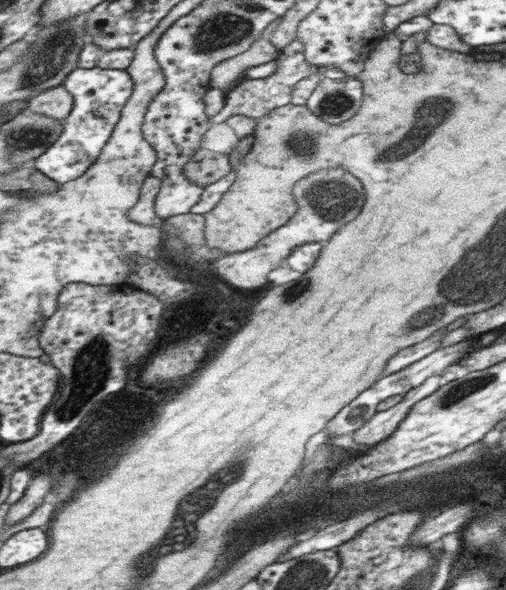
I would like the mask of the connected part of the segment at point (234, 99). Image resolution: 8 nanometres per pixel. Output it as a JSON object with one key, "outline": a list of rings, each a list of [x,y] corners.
{"outline":[[[295,40],[291,44],[287,44],[283,50],[279,50],[279,56],[275,60],[277,60],[277,72],[271,74],[271,78],[265,78],[265,80],[243,78],[233,90],[229,90],[225,94],[225,106],[221,108],[221,112],[217,112],[213,118],[209,118],[213,126],[219,124],[219,122],[225,122],[229,116],[247,116],[247,118],[253,118],[253,120],[265,118],[271,110],[287,106],[291,102],[291,90],[299,80],[303,80],[309,74],[319,74],[321,76],[321,72],[323,72],[323,68],[313,68],[305,60],[303,46]]]}

